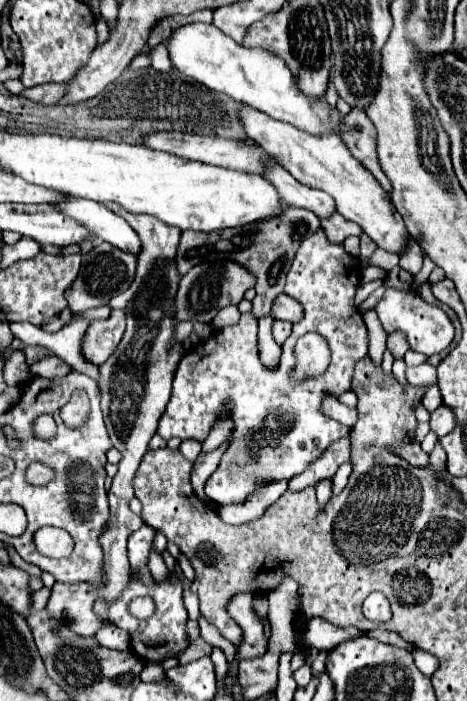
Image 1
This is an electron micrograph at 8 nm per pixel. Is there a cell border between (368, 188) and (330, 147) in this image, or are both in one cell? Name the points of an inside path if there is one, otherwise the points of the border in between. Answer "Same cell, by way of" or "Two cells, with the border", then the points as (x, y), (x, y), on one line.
Same cell, by way of (363, 190), (345, 182)

